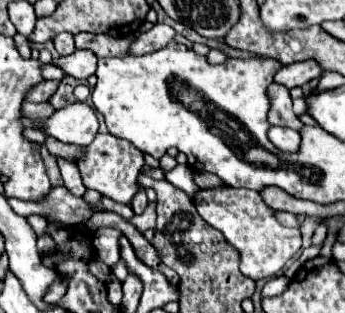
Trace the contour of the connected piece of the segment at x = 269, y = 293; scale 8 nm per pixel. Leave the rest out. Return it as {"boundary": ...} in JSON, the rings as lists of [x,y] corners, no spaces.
{"boundary":[[[280,275],[280,277],[274,277],[274,279],[270,279],[266,285],[264,285],[264,289],[262,289],[262,295],[264,297],[274,297],[274,295],[280,295],[280,293],[284,293],[286,291],[286,287],[290,285],[290,277],[286,277],[286,275]]]}

